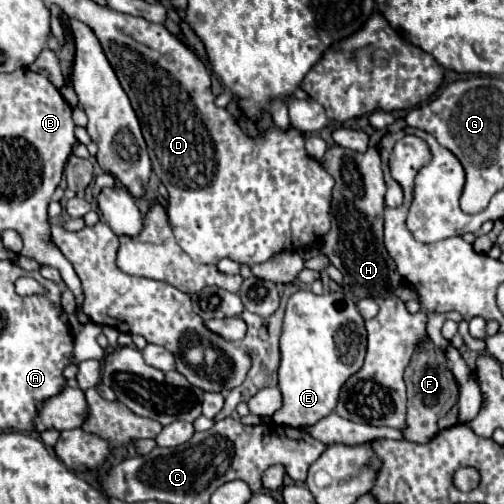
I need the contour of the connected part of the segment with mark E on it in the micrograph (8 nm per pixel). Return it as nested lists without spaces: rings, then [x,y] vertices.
[[[308,289],[296,291],[286,305],[280,353],[278,387],[284,403],[280,411],[272,415],[272,421],[286,427],[318,423],[334,411],[342,385],[364,363],[366,329],[354,297],[348,293],[314,295]]]

